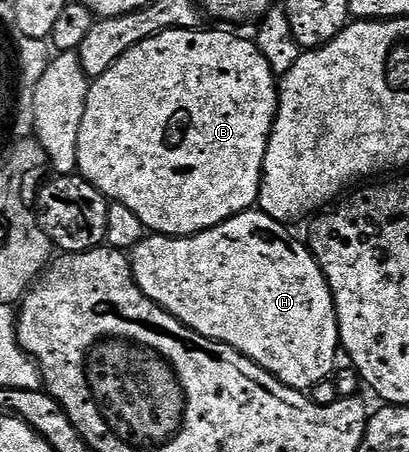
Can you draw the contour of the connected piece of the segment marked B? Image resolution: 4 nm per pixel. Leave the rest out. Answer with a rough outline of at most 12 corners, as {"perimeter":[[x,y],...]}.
{"perimeter":[[160,31],[92,80],[77,171],[155,235],[250,210],[278,80]]}

